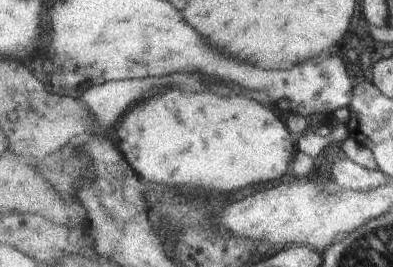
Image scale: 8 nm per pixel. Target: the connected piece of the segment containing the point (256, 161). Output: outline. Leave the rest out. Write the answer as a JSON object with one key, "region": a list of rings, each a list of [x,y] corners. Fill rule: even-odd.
{"region":[[[170,90],[162,96],[156,96],[146,102],[132,106],[118,124],[115,134],[119,136],[119,146],[124,152],[126,162],[146,178],[148,182],[162,186],[186,186],[202,188],[206,192],[234,194],[250,186],[266,184],[272,180],[285,180],[291,170],[294,152],[297,152],[294,141],[296,136],[284,124],[267,104],[260,104],[246,96],[222,98],[212,92],[188,94],[180,90]]]}

